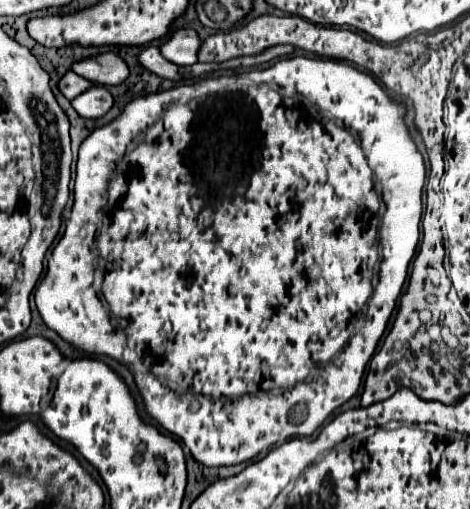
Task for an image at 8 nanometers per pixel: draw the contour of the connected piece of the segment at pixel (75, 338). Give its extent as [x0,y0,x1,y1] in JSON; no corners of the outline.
[35,56,423,468]

